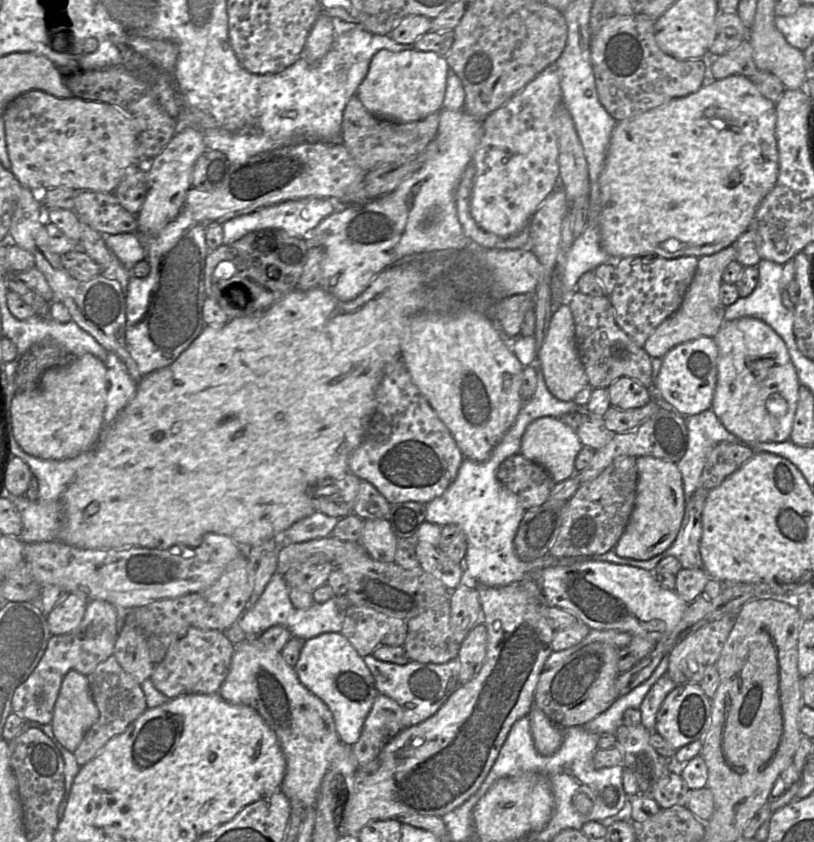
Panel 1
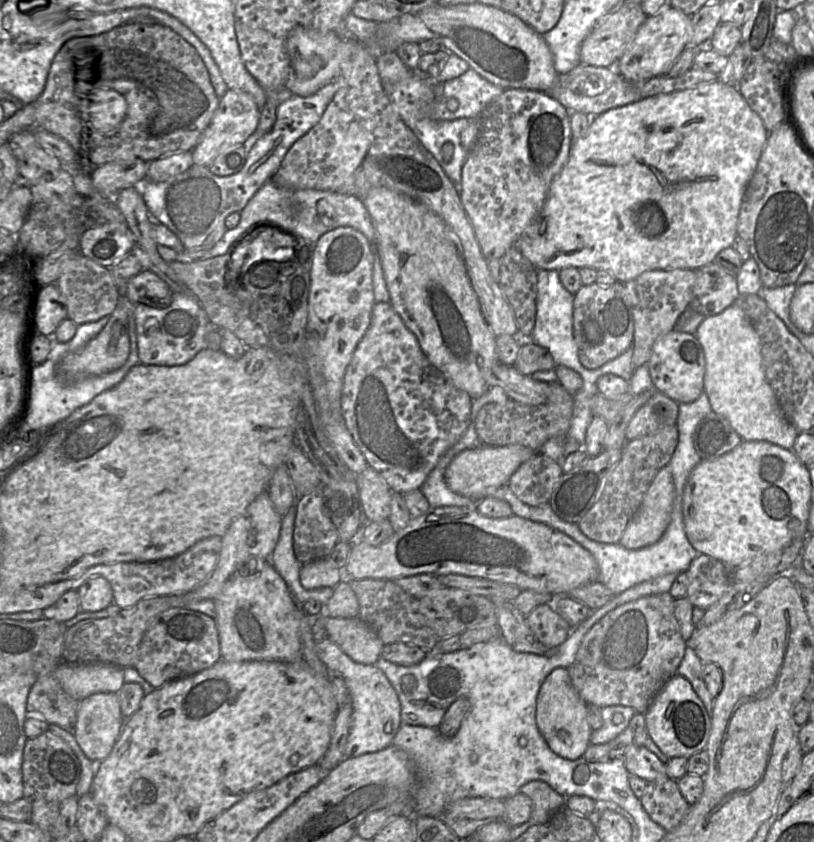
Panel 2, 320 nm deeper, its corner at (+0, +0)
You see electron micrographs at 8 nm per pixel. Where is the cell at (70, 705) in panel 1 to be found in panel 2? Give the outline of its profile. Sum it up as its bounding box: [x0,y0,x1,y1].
[73,693,126,761]

